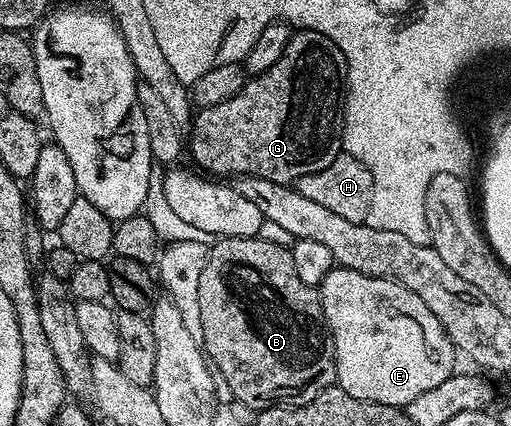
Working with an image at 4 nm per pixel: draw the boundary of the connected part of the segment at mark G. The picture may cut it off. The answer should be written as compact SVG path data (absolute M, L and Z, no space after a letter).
M297 30L292 40L287 44L287 48L283 48L283 56L279 56L279 60L275 60L275 64L271 64L271 68L267 68L267 72L250 77L244 88L235 96L231 96L231 100L223 100L223 104L215 104L214 106L202 106L196 111L191 127L193 139L190 137L187 142L188 153L190 155L193 153L194 160L205 169L202 171L209 176L221 176L217 174L255 176L284 186L296 184L303 176L311 176L311 172L323 172L323 168L327 168L327 164L331 164L331 160L335 160L335 156L342 154L341 128L345 124L343 103L346 89L347 67L345 57L343 52L339 52L339 48L333 43L333 39L314 30Z

